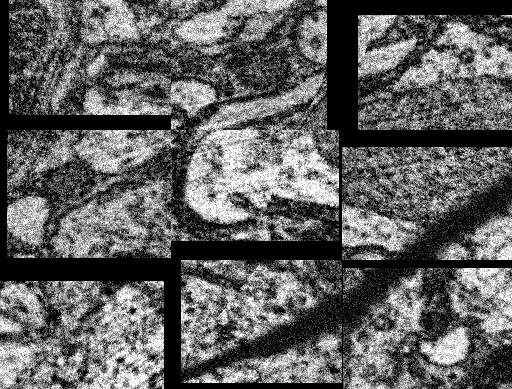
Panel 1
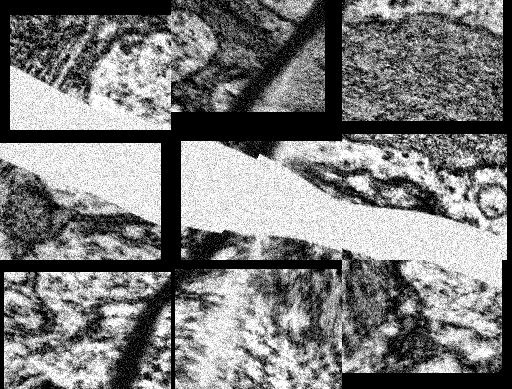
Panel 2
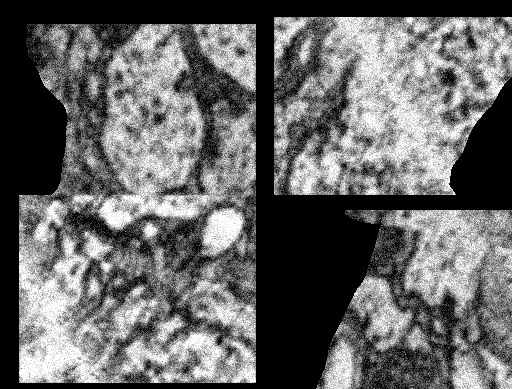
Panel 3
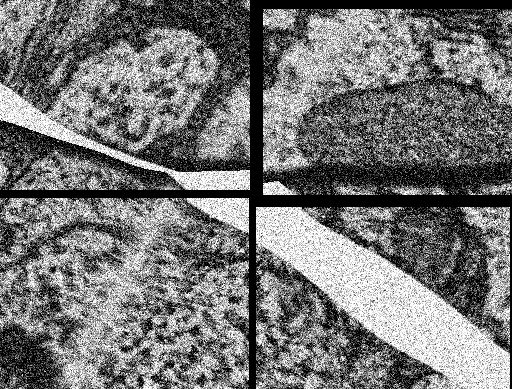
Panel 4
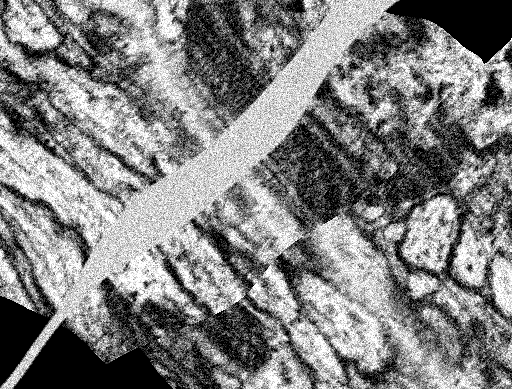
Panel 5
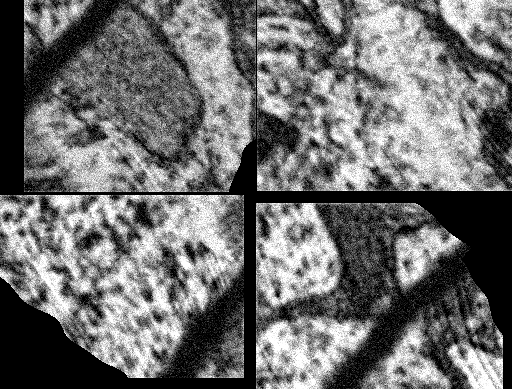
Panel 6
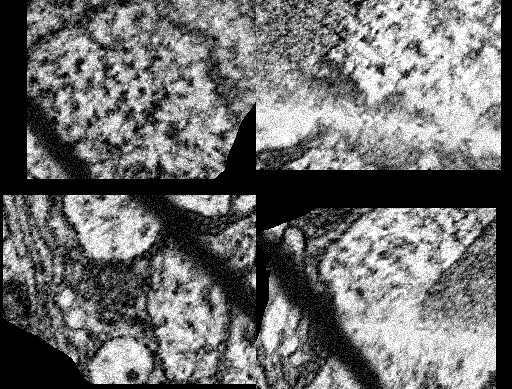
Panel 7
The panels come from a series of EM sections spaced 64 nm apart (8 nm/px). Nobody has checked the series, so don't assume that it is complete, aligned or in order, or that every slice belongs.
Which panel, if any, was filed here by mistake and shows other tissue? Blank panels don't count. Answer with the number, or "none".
5

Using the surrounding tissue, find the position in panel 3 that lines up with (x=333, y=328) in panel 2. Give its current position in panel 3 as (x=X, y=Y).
(x=152, y=313)

